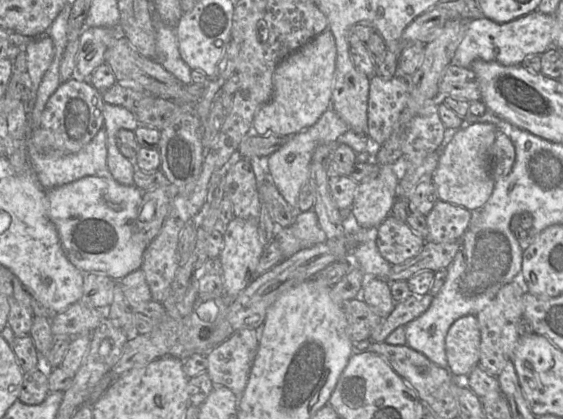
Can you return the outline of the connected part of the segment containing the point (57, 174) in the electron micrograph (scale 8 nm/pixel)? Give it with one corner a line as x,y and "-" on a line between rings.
102,127
95,137
79,152
72,154
38,151
31,142
30,137
29,157
31,159
32,170
45,191
73,182
85,176
112,177
107,167
107,133
104,127

